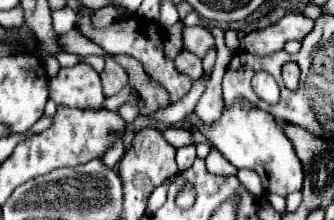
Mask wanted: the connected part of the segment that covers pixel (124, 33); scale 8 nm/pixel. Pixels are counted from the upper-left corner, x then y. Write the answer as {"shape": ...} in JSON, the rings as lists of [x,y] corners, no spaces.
{"shape":[[[78,17],[76,29],[78,29],[84,37],[88,37],[88,39],[94,41],[96,45],[100,45],[106,53],[112,53],[112,55],[130,55],[130,57],[134,57],[136,61],[140,61],[142,67],[144,67],[144,71],[146,71],[146,75],[148,75],[152,81],[156,81],[160,87],[164,87],[164,89],[168,91],[168,95],[170,95],[168,103],[170,103],[170,105],[178,103],[178,101],[190,91],[192,79],[190,79],[188,75],[180,73],[180,71],[176,69],[174,61],[166,57],[166,53],[164,53],[164,37],[166,37],[166,35],[164,35],[164,31],[160,31],[156,25],[150,27],[150,25],[146,25],[146,23],[140,23],[136,17],[120,17],[120,19],[116,19],[116,21],[114,21],[110,27],[106,27],[106,29],[94,29],[94,27],[90,25],[90,17]]]}

